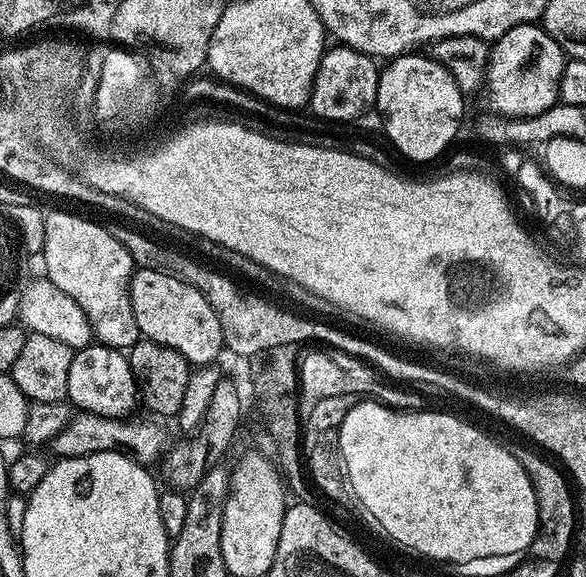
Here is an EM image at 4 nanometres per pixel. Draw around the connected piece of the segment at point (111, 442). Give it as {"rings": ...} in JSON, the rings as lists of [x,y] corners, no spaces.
{"rings":[[[79,411],[71,415],[68,426],[56,434],[48,448],[55,457],[67,460],[68,458],[80,458],[88,454],[104,454],[115,452],[132,458],[138,464],[154,466],[163,459],[167,451],[166,432],[153,419],[134,420],[135,418],[123,418],[121,416],[101,416],[95,412]]]}

